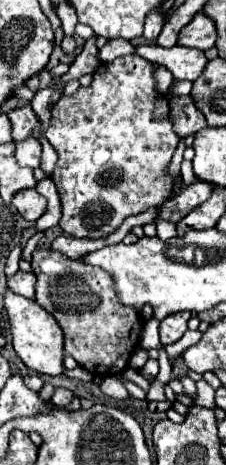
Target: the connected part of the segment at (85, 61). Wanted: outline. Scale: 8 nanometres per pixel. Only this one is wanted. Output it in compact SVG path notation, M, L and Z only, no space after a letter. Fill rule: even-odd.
M92 35L90 39L86 39L82 53L80 53L80 55L76 57L76 61L70 65L70 71L68 71L66 75L62 75L62 81L64 81L64 83L68 83L70 79L80 79L80 75L84 75L84 73L96 71L96 67L100 65L98 59L96 59L96 53L98 53L96 39L98 39L98 35Z

